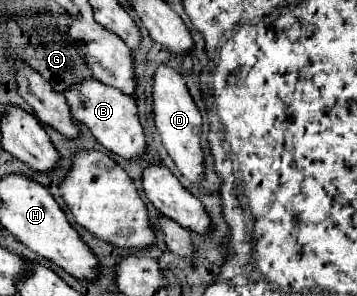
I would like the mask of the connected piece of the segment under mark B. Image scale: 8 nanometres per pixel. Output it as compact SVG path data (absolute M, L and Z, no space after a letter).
M86 79L80 85L70 87L64 95L68 99L74 119L84 123L104 149L108 149L110 153L116 153L118 157L126 161L142 159L146 155L148 145L144 137L144 127L138 119L138 107L136 107L134 97L128 97L122 91L116 91L114 87L108 87L94 79Z

